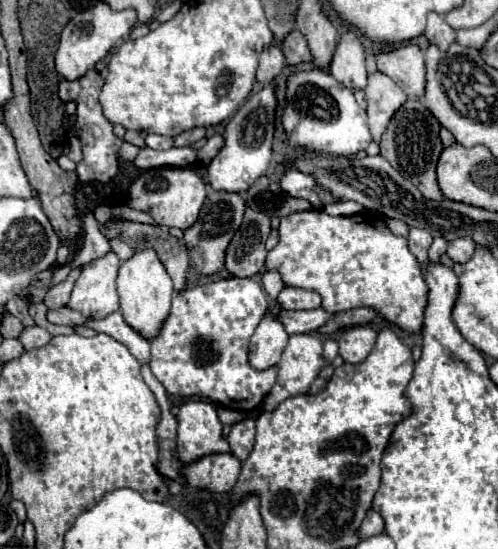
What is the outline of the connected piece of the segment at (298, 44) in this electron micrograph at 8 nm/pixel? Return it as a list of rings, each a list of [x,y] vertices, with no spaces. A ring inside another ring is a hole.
[[[300,30],[288,32],[282,38],[280,48],[284,52],[286,66],[296,66],[296,64],[302,64],[302,62],[312,62],[312,52],[308,48],[308,40],[304,38],[304,34]]]

